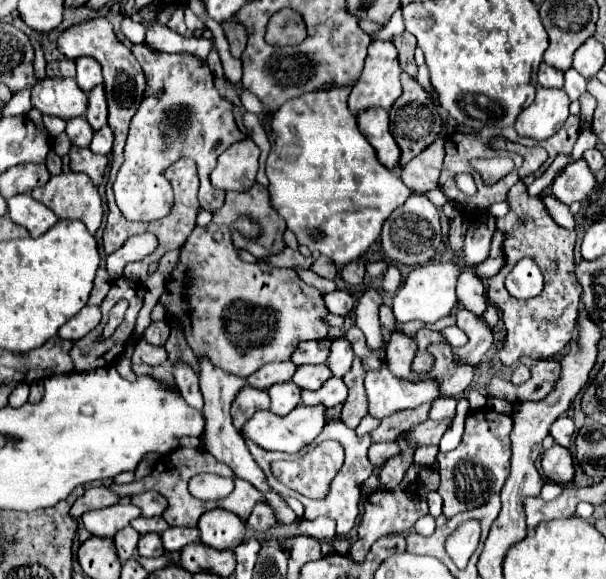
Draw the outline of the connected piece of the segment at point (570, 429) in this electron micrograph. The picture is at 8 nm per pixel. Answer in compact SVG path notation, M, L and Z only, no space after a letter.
M560 416L550 428L550 436L564 448L570 448L572 434L574 434L574 420L570 416Z

